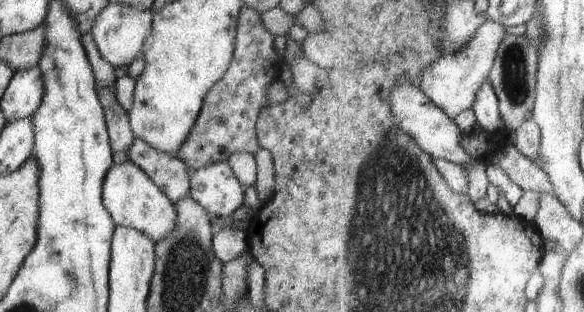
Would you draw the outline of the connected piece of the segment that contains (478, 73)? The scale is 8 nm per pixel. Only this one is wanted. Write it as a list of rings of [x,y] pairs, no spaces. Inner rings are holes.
[[[488,18],[476,37],[470,42],[465,53],[445,55],[422,75],[423,92],[452,119],[462,112],[471,110],[477,102],[477,93],[491,78],[502,42],[508,37],[506,26]]]

